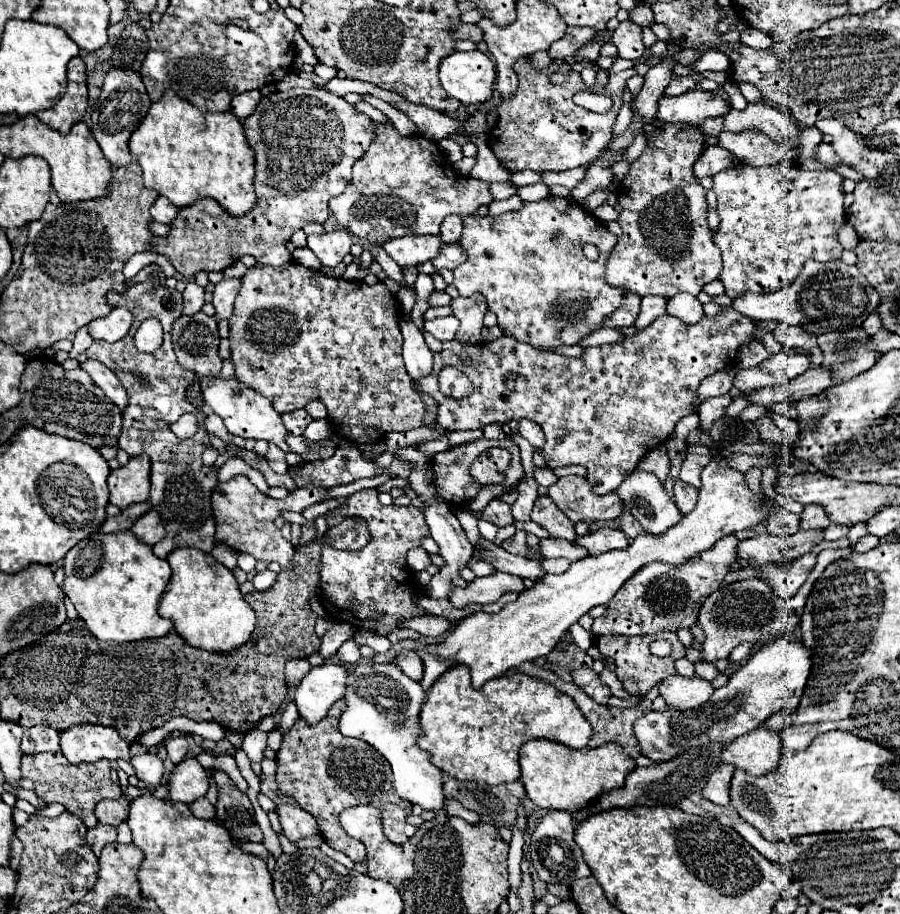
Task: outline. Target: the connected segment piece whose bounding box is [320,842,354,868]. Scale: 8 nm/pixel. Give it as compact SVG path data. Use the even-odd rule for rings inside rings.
M324 842L320 848L322 848L322 850L324 850L324 852L330 856L330 858L334 858L334 860L336 860L336 862L340 862L340 864L344 864L346 868L354 868L354 862L352 862L352 860L350 860L346 854L342 854L342 852L338 852L338 850L330 848L326 842Z

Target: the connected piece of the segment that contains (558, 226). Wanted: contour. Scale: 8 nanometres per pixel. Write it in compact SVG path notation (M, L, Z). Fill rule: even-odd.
M548 196L540 202L526 202L518 212L504 212L500 216L466 216L460 246L466 250L468 258L454 268L454 286L460 296L480 292L486 298L488 308L498 316L498 326L502 332L518 342L526 342L542 350L576 346L598 328L634 326L640 314L638 294L612 288L604 280L604 264L614 244L616 236L572 198ZM584 244L594 244L598 248L598 260L588 260L584 256Z

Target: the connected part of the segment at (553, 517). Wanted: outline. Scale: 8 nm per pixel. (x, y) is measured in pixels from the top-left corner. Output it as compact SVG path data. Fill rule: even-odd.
M540 496L532 508L532 520L540 524L542 528L548 530L552 538L564 538L564 540L574 540L574 524L554 506L554 502L548 496Z

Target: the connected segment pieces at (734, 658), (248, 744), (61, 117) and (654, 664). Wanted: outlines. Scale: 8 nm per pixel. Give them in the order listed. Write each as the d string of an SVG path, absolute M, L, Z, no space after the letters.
M740 644L740 646L736 646L734 650L732 650L732 654L730 654L730 662L732 664L740 664L740 662L744 662L748 656L750 656L750 652L752 652L752 644Z
M254 728L245 734L242 748L251 762L261 762L264 756L264 749L267 747L267 732Z
M72 58L68 62L68 88L66 94L48 110L40 110L36 116L48 124L50 128L58 130L60 134L68 134L70 128L82 120L88 106L88 92L86 92L86 66L82 58Z
M664 632L664 638L672 642L672 654L668 658L656 658L650 654L648 644L652 640L656 640L656 636L625 636L625 635L604 635L596 638L596 648L604 654L604 656L612 656L614 664L616 664L616 676L622 682L622 686L626 688L626 692L630 694L646 694L652 686L656 686L658 682L662 682L664 678L668 678L670 674L676 674L674 668L674 658L684 654L684 646L678 640L676 632Z

